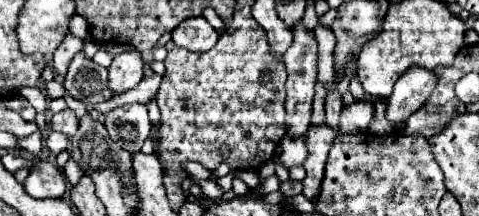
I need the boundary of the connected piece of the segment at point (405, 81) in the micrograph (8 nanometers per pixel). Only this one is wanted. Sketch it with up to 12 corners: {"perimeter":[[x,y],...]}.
{"perimeter":[[410,67],[386,99],[386,119],[406,121],[438,77]]}

